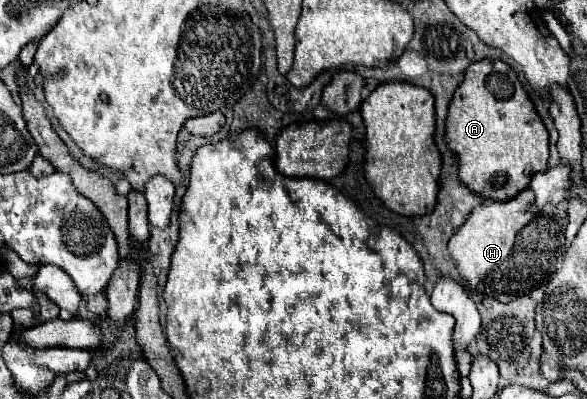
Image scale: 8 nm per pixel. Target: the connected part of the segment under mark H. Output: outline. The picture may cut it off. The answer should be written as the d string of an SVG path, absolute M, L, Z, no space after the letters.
M526 189L508 203L484 203L482 207L476 207L476 211L472 211L472 215L466 219L464 227L460 227L450 237L448 253L460 273L462 283L470 293L492 295L502 303L510 303L526 293L526 271L530 267L532 267L532 285L544 285L560 269L562 257L566 253L564 249L566 225L568 225L566 209L560 211L558 207L546 207L546 211L536 211L536 207L532 207L532 191Z

